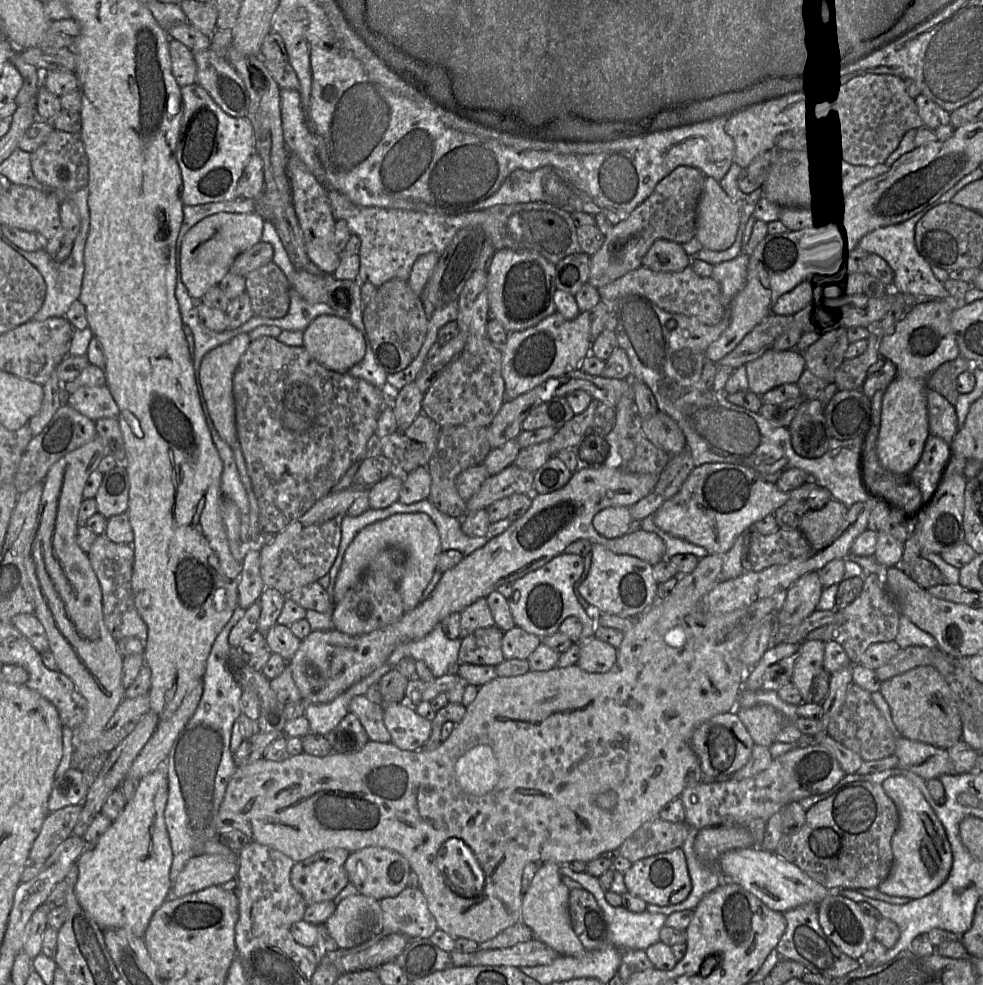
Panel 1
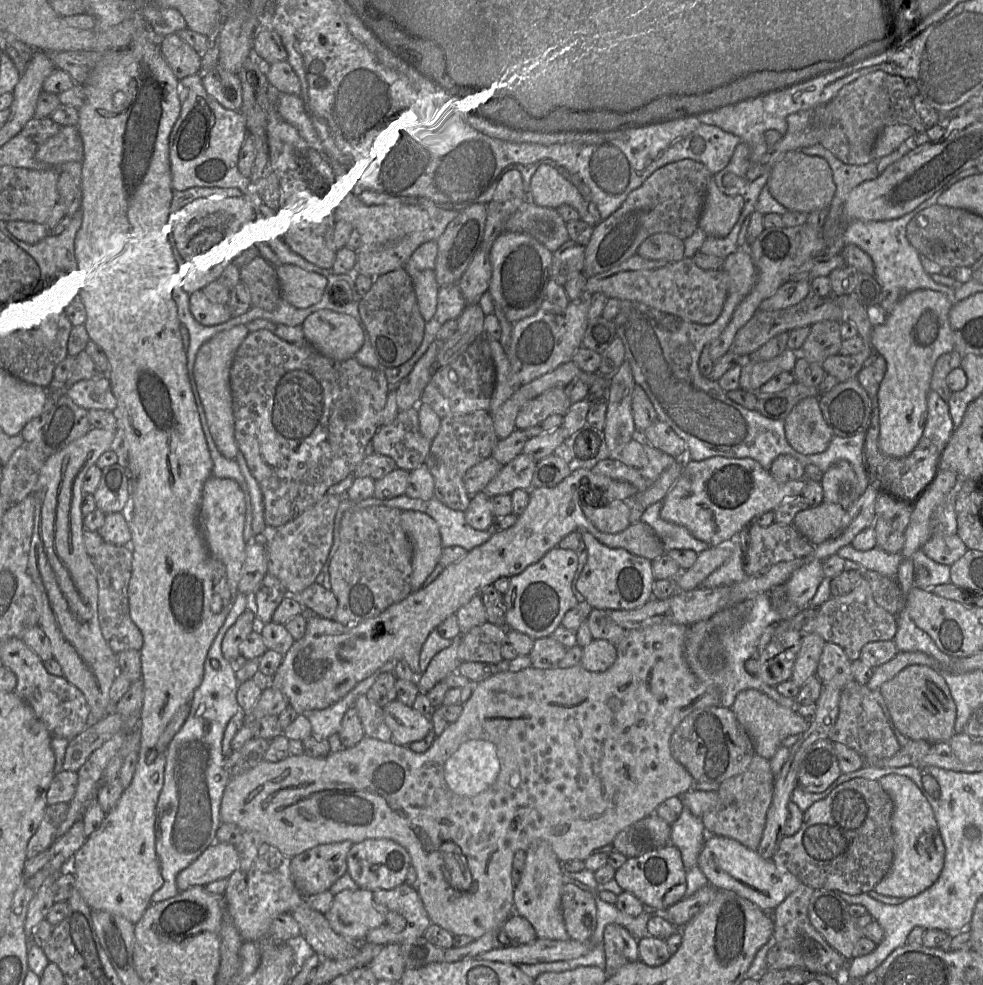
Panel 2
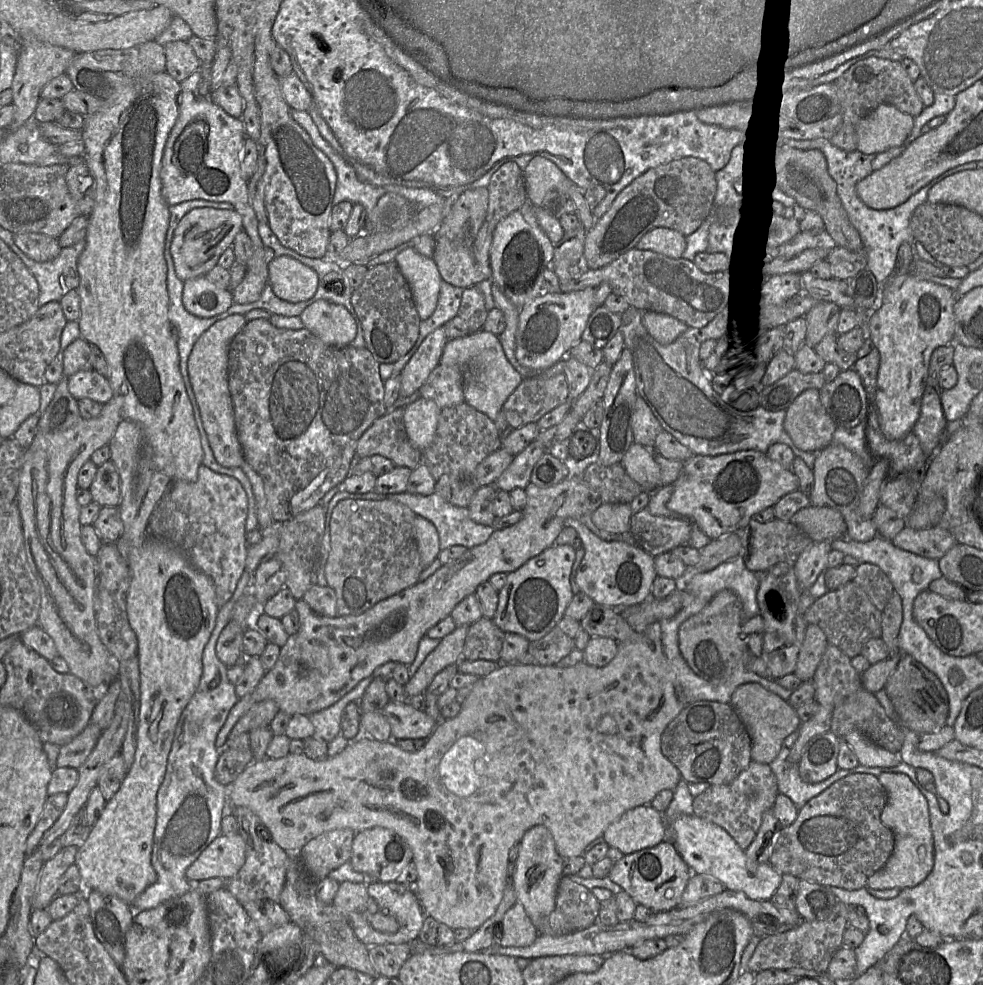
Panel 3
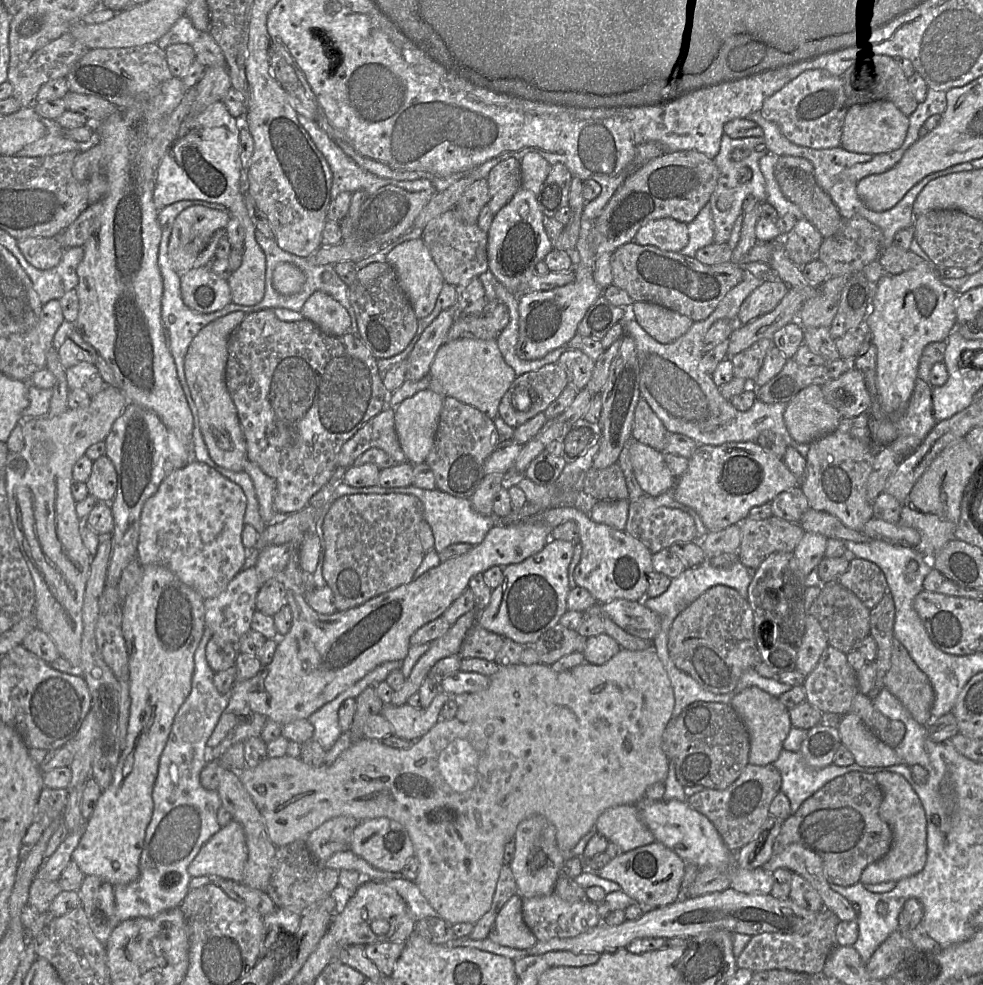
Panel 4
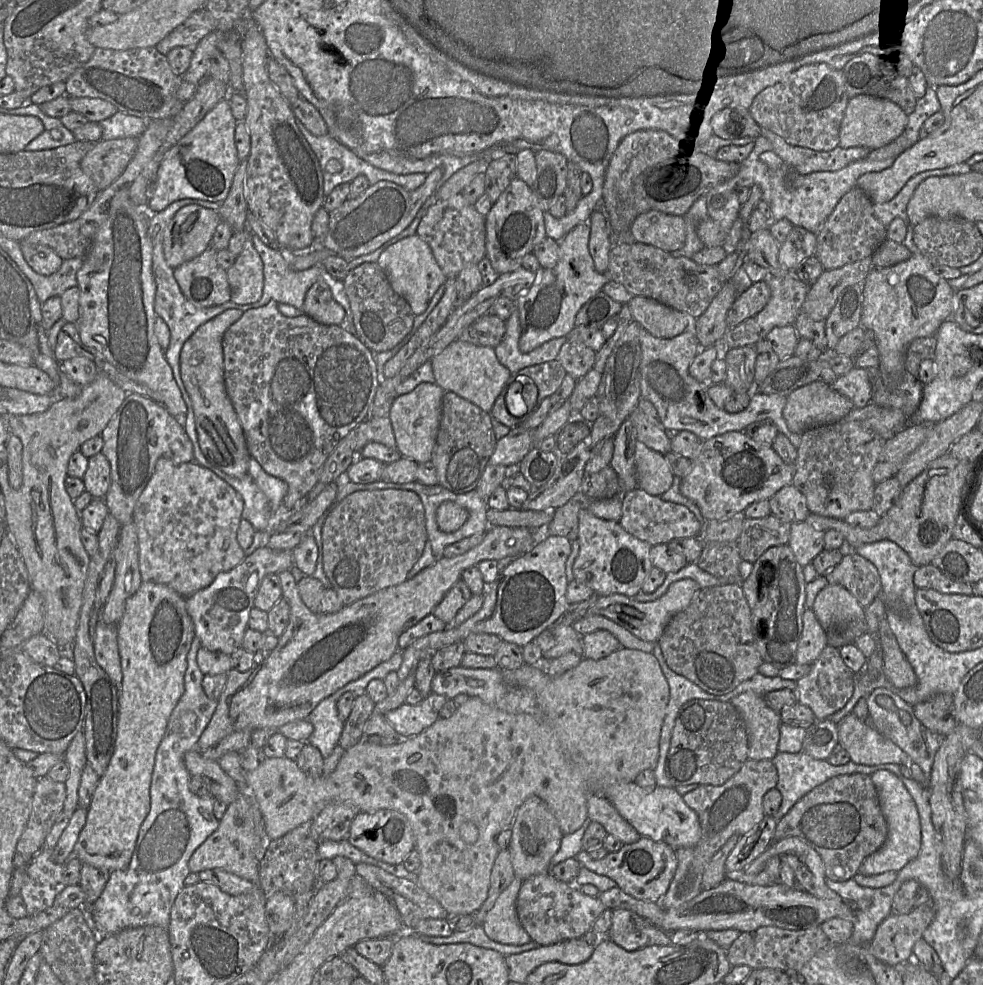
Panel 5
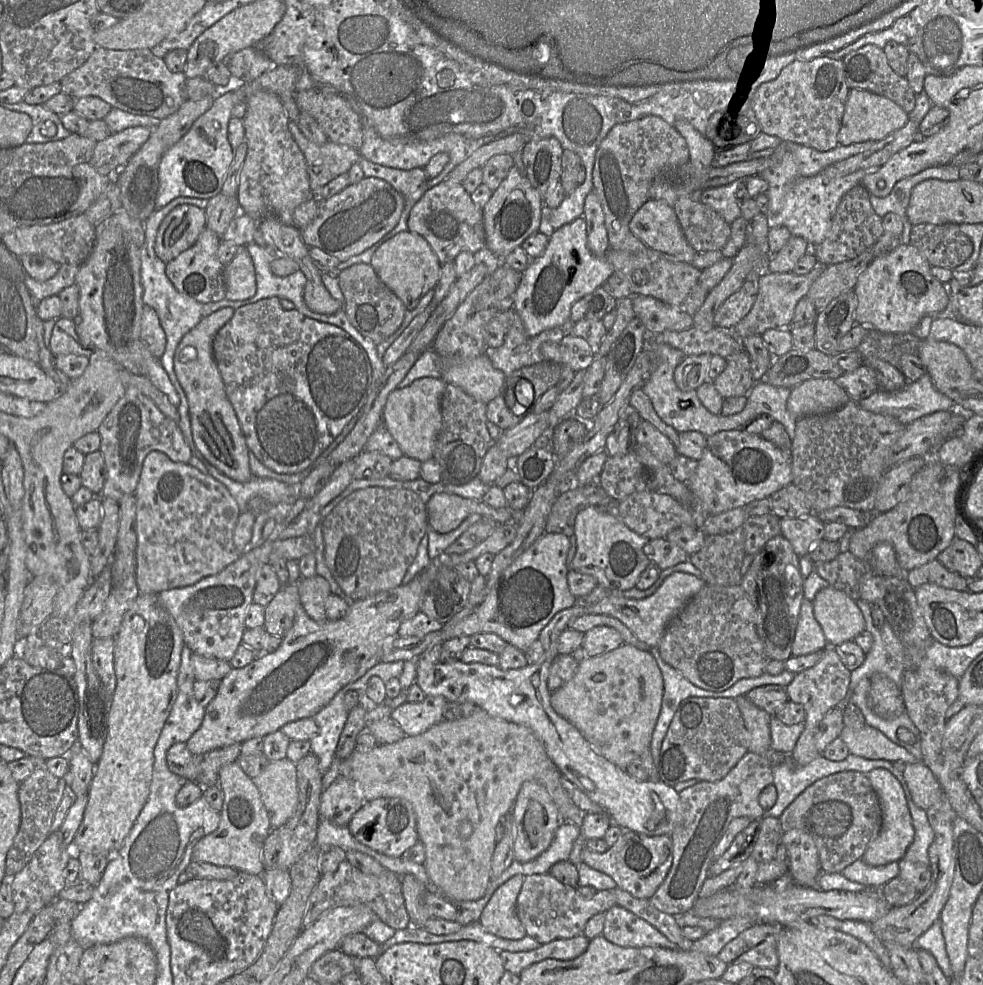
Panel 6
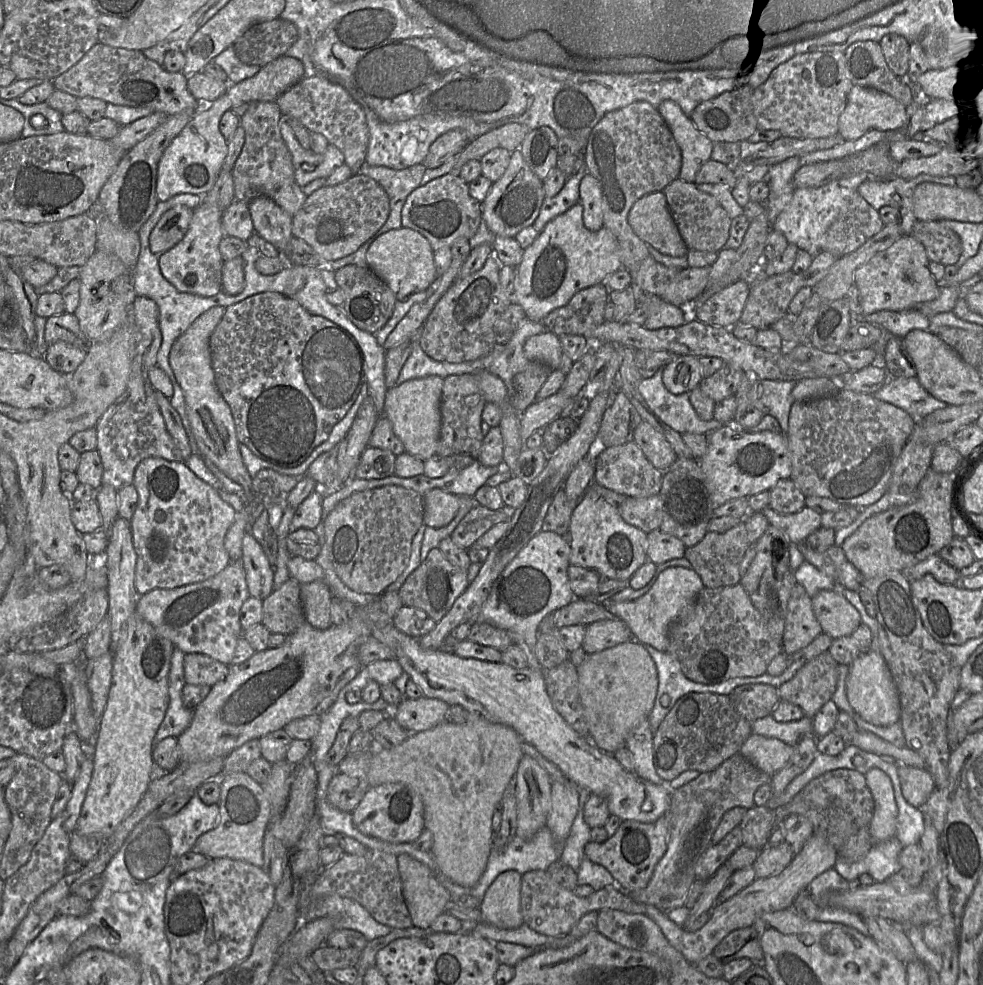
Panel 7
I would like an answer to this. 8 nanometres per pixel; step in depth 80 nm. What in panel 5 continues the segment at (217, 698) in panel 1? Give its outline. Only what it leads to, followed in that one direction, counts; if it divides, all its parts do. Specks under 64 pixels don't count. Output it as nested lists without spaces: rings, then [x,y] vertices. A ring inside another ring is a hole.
[[[195,637],[187,655],[185,691],[170,716],[156,751],[150,785],[151,807],[140,827],[131,861],[126,869],[110,873],[103,892],[90,907],[98,938],[126,928],[147,925],[168,930],[173,903],[185,887],[185,878],[191,873],[189,860],[220,825],[220,820],[214,815],[214,797],[211,794],[199,797],[191,792],[191,775],[184,763],[185,753],[197,749],[198,740],[218,704],[217,700],[207,697],[202,687],[205,675],[197,663],[197,653],[201,647],[200,640]]]

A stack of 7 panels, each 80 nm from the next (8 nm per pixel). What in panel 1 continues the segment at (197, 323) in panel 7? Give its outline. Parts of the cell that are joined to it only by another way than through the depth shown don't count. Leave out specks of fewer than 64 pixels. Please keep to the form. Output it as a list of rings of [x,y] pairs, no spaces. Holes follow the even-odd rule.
[[[239,333],[231,341],[208,351],[204,355],[199,369],[199,381],[209,415],[220,437],[231,447],[237,440],[233,376],[240,358],[250,342],[251,339],[248,333]]]

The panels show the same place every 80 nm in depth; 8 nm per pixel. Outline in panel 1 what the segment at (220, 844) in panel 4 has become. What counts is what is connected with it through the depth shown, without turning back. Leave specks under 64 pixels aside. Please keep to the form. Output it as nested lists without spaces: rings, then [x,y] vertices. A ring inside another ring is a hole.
[[[202,854],[187,861],[171,887],[172,897],[181,898],[211,886],[221,886],[236,878],[237,861],[221,855]]]

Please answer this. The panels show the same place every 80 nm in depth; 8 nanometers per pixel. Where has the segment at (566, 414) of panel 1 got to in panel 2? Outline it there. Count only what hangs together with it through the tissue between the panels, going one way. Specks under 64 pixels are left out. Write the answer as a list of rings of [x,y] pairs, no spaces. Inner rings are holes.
[[[555,387],[528,401],[519,411],[515,426],[526,430],[536,426],[551,415],[565,416],[572,402],[564,387]]]

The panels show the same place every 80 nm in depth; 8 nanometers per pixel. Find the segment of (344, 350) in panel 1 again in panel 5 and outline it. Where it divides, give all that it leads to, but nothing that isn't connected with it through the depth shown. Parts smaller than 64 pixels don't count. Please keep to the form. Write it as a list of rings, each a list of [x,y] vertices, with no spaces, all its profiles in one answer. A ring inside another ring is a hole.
[[[324,280],[316,281],[305,295],[303,311],[319,323],[340,325],[345,318],[345,310],[333,298]]]

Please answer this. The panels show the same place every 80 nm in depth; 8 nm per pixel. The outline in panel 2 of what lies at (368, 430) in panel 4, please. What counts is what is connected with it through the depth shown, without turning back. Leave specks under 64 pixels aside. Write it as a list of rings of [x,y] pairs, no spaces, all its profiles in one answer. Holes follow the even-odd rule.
[[[414,407],[399,411],[392,423],[381,425],[371,444],[375,453],[390,457],[397,468],[411,472],[424,464],[432,440],[421,434]]]

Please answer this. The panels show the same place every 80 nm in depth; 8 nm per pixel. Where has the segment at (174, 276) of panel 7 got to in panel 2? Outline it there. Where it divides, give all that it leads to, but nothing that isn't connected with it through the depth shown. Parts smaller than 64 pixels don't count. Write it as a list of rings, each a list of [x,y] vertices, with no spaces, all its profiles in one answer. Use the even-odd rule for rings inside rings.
[[[203,289],[190,291],[189,308],[194,318],[205,326],[218,325],[232,318],[228,304],[210,301]]]

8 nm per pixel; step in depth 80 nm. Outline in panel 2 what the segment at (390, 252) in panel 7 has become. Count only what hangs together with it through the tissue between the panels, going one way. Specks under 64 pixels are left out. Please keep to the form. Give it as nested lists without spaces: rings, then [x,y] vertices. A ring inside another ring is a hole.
[[[409,262],[405,269],[412,279],[420,313],[425,322],[428,322],[437,310],[440,290],[435,271],[432,269],[417,270],[410,268]]]

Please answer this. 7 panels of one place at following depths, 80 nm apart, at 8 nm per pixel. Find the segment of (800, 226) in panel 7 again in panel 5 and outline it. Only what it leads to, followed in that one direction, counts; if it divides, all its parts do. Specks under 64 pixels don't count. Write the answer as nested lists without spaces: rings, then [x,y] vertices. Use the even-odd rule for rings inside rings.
[[[773,150],[763,152],[760,160],[769,167],[772,185],[771,222],[786,218],[793,226],[801,226],[818,234],[842,196],[857,185],[859,177],[869,172],[887,169],[893,165],[895,159],[896,157],[885,160],[862,159],[837,171],[820,171],[801,175],[791,166],[784,164]]]

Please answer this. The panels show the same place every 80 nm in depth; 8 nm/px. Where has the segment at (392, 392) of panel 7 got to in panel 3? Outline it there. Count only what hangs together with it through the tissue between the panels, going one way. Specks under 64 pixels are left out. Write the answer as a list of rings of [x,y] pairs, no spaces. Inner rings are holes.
[[[419,397],[404,408],[404,424],[413,447],[421,452],[432,443],[436,433],[441,408],[430,399]]]

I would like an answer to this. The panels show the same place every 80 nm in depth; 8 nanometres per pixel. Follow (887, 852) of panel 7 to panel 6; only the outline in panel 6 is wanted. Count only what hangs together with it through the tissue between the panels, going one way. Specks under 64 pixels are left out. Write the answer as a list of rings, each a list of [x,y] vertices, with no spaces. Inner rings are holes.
[[[859,859],[847,866],[842,874],[850,881],[862,884],[867,888],[881,888],[893,878],[899,876],[899,871],[899,862],[870,866]]]

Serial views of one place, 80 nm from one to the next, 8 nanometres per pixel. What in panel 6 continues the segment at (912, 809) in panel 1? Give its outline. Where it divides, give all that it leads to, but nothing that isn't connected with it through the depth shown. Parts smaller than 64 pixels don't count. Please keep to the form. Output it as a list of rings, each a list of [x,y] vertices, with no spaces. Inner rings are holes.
[[[874,769],[867,776],[879,799],[882,826],[878,836],[869,843],[862,860],[870,866],[882,866],[891,862],[899,862],[904,858],[915,834],[904,790],[898,779],[886,769]]]

